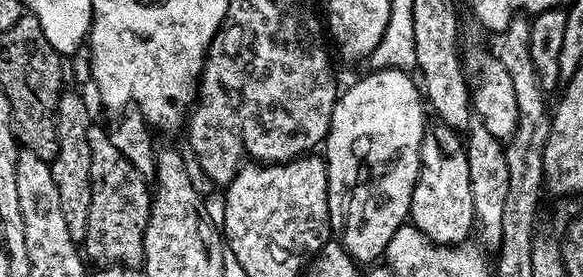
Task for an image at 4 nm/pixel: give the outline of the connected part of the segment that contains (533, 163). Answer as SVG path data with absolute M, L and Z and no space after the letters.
M526 16L514 17L509 23L509 27L503 29L498 38L499 50L497 56L499 62L509 71L509 79L513 79L513 92L517 95L517 111L519 112L519 122L512 137L505 141L505 164L509 166L509 191L505 198L505 219L501 226L503 232L503 243L499 246L497 253L503 256L503 261L527 261L531 254L531 242L536 236L535 215L539 209L539 196L544 196L545 186L543 176L545 175L545 143L549 139L551 130L551 113L549 105L547 109L548 94L539 85L537 70L533 68L533 55L529 55L529 31L531 22Z

